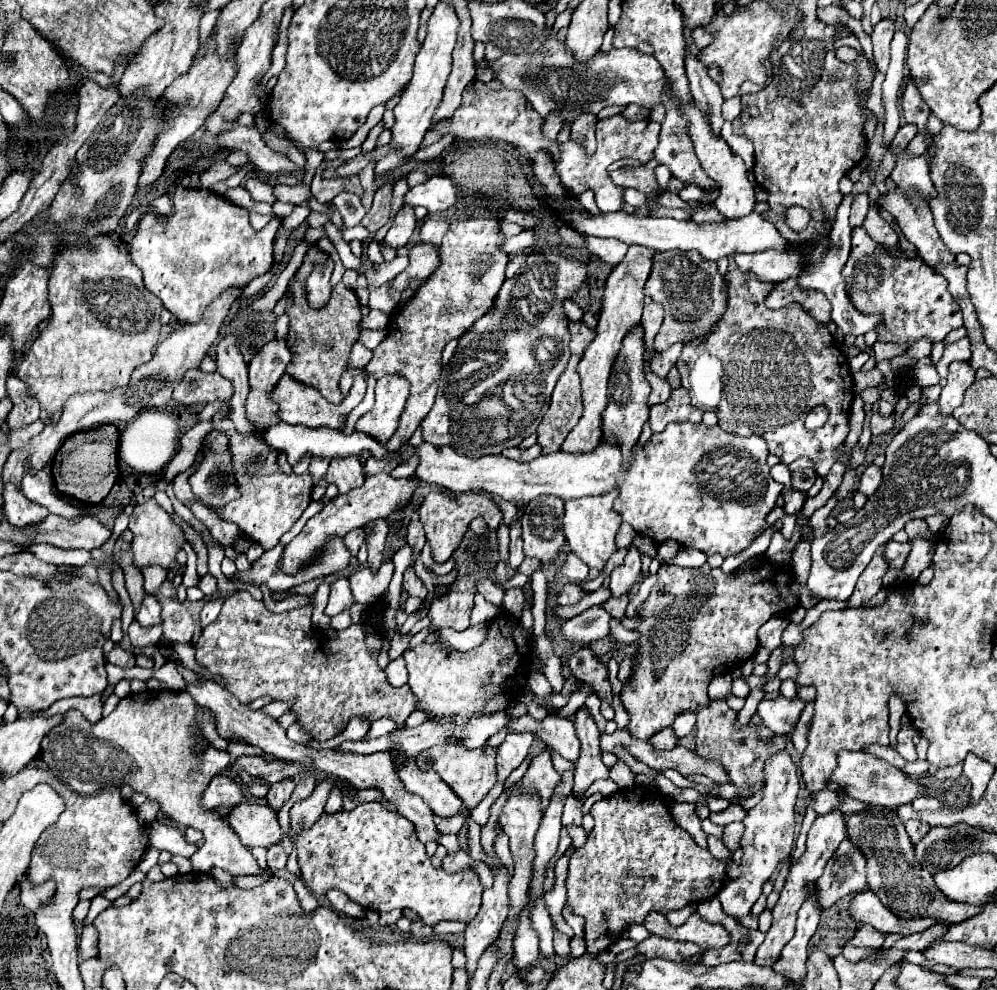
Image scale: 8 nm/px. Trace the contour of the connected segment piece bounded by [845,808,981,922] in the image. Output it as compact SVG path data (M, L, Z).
M885 808L885 814L849 814L845 816L847 836L865 852L867 858L867 886L879 896L879 900L901 918L921 918L921 916L939 916L949 922L965 922L981 908L969 904L957 904L945 900L939 888L933 884L933 876L921 870L921 864L915 860L913 844L905 832L903 822L897 818L897 810Z

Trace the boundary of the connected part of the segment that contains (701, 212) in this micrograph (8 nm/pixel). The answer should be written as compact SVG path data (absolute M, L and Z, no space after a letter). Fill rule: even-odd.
M707 204L707 206L703 206L703 208L697 208L691 220L693 220L695 224L705 224L705 222L717 224L717 222L725 222L725 216L721 216L721 214L717 212L717 208L713 208L713 204Z

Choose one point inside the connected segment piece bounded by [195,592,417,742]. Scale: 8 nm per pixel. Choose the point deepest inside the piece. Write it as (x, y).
(260, 653)

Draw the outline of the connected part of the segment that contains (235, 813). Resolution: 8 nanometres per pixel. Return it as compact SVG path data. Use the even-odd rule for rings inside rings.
M239 804L227 816L227 824L239 834L241 842L247 848L255 846L273 846L283 840L283 830L277 820L277 812L269 806L259 804Z

